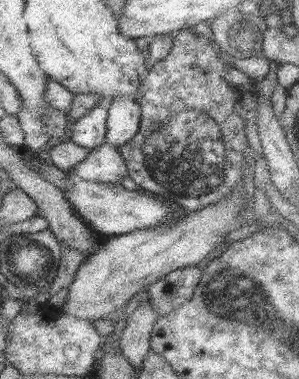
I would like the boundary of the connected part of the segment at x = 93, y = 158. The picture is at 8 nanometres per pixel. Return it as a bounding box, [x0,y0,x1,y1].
[66,142,127,184]

